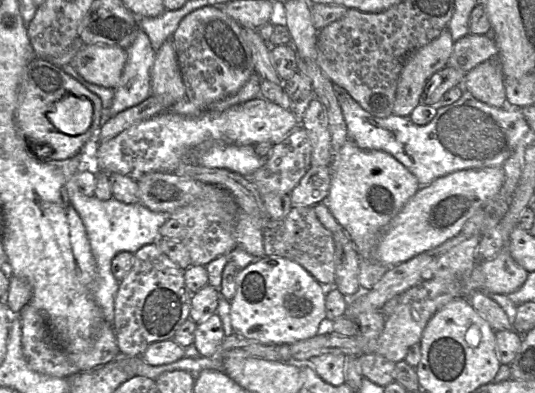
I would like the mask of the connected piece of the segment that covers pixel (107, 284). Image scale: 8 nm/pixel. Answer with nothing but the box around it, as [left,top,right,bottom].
[47,154,169,325]

